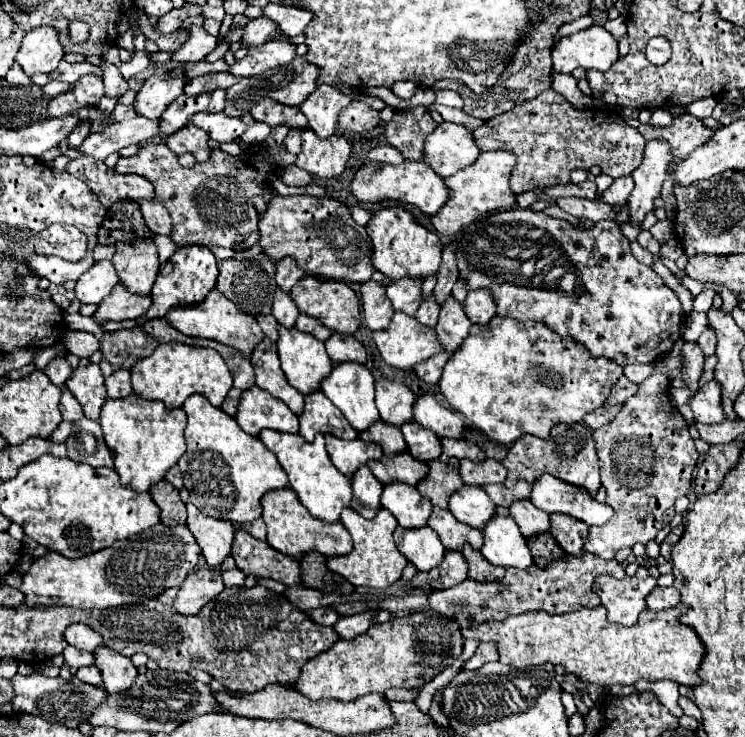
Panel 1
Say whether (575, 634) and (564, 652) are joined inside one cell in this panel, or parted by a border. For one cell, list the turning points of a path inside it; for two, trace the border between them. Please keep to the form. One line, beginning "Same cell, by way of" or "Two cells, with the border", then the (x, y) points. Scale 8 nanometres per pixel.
Same cell, by way of (572, 645)

